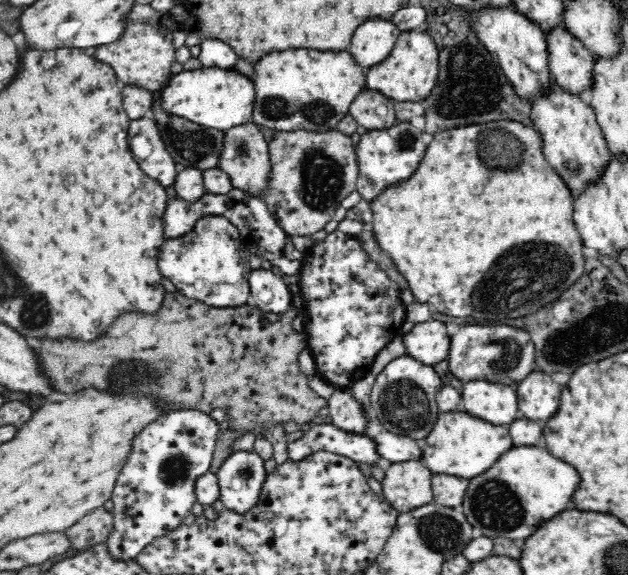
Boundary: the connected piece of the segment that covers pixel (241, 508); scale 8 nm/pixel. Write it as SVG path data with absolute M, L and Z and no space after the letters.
M233 451L232 454L223 462L217 472L219 478L221 500L226 510L246 517L256 505L262 504L263 490L268 478L264 459L255 451Z

